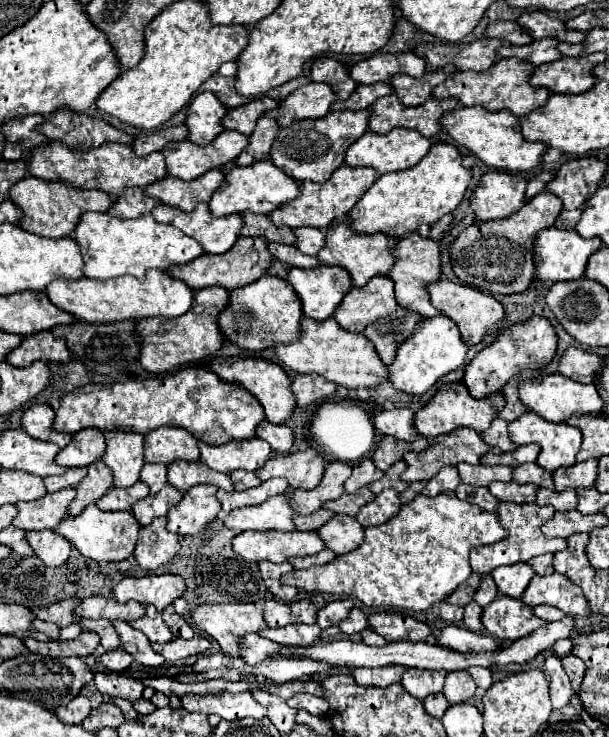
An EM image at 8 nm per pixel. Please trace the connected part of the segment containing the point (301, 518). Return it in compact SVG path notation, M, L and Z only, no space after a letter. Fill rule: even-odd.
M319 509L319 511L311 513L311 515L297 515L295 517L295 527L299 531L315 531L323 523L327 523L331 517L333 517L333 513L327 511L327 509Z

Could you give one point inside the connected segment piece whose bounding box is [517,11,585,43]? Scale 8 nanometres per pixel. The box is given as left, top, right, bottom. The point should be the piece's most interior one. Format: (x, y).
(538, 25)

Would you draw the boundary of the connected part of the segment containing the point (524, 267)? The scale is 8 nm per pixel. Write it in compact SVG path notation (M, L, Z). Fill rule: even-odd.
M541 191L511 217L497 221L475 221L467 229L463 229L449 247L451 267L455 275L463 283L479 291L487 291L491 295L523 293L535 277L535 265L531 253L533 237L537 231L551 227L559 211L561 211L559 199L549 191Z

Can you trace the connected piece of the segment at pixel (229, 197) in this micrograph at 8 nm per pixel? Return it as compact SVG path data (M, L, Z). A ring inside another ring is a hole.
M265 159L265 161L257 161L249 167L233 167L225 175L225 187L221 183L221 187L213 193L213 197L209 201L209 209L215 217L227 217L227 215L241 213L241 211L269 215L273 209L295 199L297 195L299 195L299 181L287 177L273 163L269 163L269 159Z

